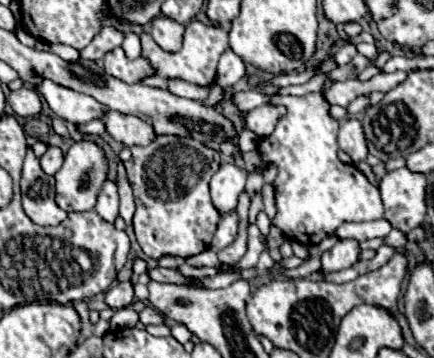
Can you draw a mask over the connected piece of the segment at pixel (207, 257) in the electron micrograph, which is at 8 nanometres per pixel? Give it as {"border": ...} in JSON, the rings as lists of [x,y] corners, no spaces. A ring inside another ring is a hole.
{"border":[[[208,248],[208,250],[204,250],[204,252],[196,254],[196,256],[190,256],[190,258],[186,260],[186,264],[196,266],[196,268],[202,268],[202,266],[218,266],[220,262],[218,262],[218,258],[216,258],[216,252],[214,252],[212,248]]]}

